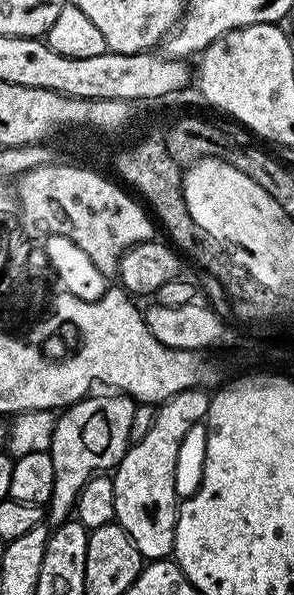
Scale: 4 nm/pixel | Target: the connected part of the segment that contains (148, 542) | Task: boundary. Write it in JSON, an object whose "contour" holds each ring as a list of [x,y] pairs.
{"contour":[[[206,388],[186,389],[162,402],[154,410],[155,418],[145,431],[144,438],[134,442],[127,454],[119,460],[113,470],[115,482],[115,521],[126,531],[137,551],[145,559],[161,561],[172,556],[175,547],[175,519],[177,516],[177,497],[175,501],[175,468],[179,465],[179,448],[191,433],[195,424],[206,418],[211,406],[212,394]]]}

